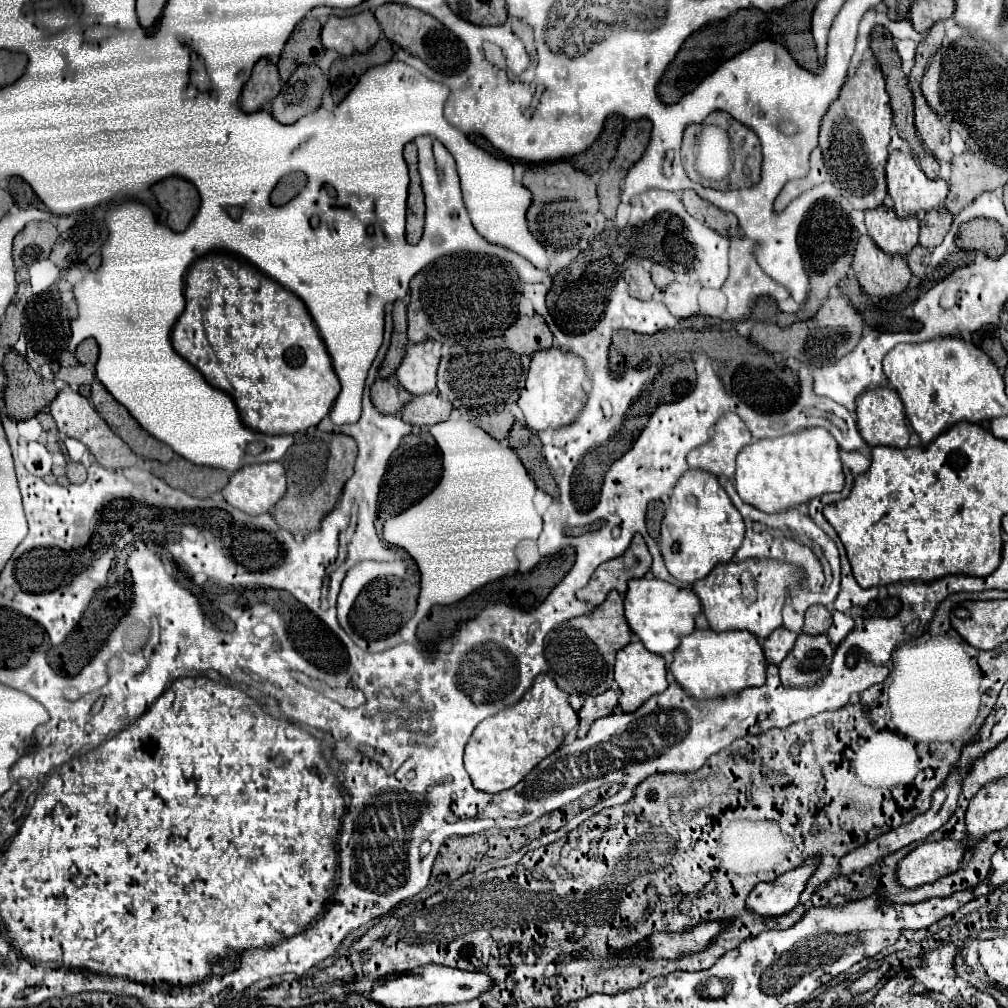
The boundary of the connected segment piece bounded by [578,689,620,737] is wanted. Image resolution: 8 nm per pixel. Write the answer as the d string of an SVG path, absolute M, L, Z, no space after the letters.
M608 689L604 691L602 695L598 697L588 697L582 705L582 709L578 711L578 717L580 717L580 725L578 725L578 737L586 737L590 725L600 719L600 717L606 717L610 713L614 713L614 707L618 705L618 697L620 697L620 691L616 689Z

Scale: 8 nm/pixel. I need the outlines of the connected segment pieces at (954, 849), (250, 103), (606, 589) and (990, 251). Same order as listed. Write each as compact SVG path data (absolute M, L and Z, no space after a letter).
M934 841L922 843L896 865L898 883L904 889L914 889L936 879L954 873L964 857L966 849L958 841Z
M260 59L254 65L250 81L242 89L242 95L240 95L242 111L252 113L262 109L280 93L280 87L282 87L282 81L276 65L270 59Z
M636 533L630 547L626 549L626 553L602 563L594 571L590 583L586 587L582 587L576 593L576 597L580 601L590 601L592 605L600 605L612 589L616 589L618 593L624 595L626 583L630 579L644 577L646 571L650 569L650 565L652 565L652 555L648 553L648 547L646 547L642 535Z
M972 219L960 225L960 245L966 251L982 251L990 257L1000 257L1006 249L1004 229L994 219Z

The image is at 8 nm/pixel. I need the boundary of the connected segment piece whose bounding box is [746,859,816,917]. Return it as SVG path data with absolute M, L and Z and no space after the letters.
M806 861L802 867L782 875L774 883L758 883L746 897L746 909L764 917L790 913L804 891L808 877L814 873L816 861Z

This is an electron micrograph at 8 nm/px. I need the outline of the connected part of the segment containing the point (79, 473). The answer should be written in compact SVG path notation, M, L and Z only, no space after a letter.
M68 461L68 479L70 483L84 483L86 481L86 467L82 463Z

